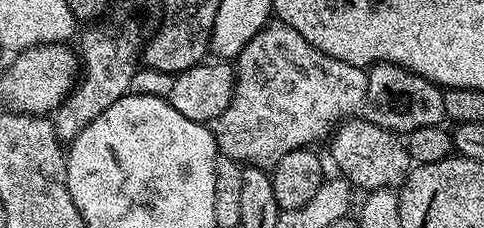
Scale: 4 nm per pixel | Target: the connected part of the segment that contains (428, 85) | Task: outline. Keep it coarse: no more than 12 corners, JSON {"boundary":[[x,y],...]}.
{"boundary":[[405,67],[367,69],[365,117],[400,135],[443,125],[443,89]]}

